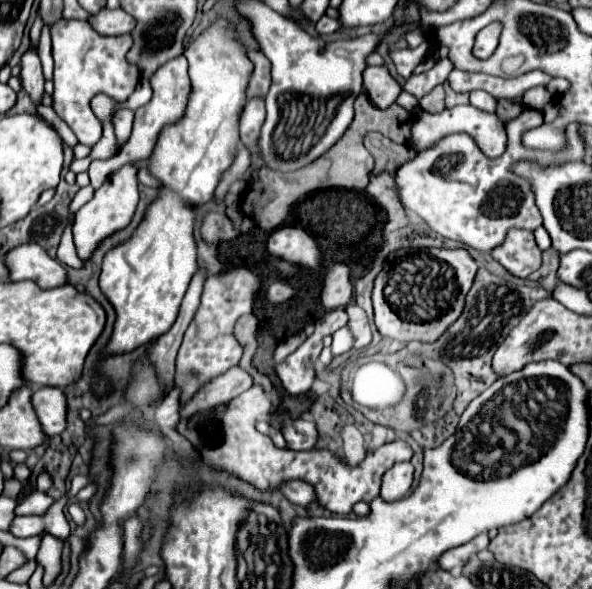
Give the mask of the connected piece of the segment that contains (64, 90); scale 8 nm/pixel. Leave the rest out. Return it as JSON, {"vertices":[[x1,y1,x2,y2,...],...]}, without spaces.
{"vertices":[[62,18,52,34,52,56,54,56,54,110,72,128,80,144,94,146,102,138,102,124,90,110,90,98,104,92,114,100,126,100,140,82,140,72,136,64,126,60,132,36,124,34,118,38,98,36,88,21]]}

